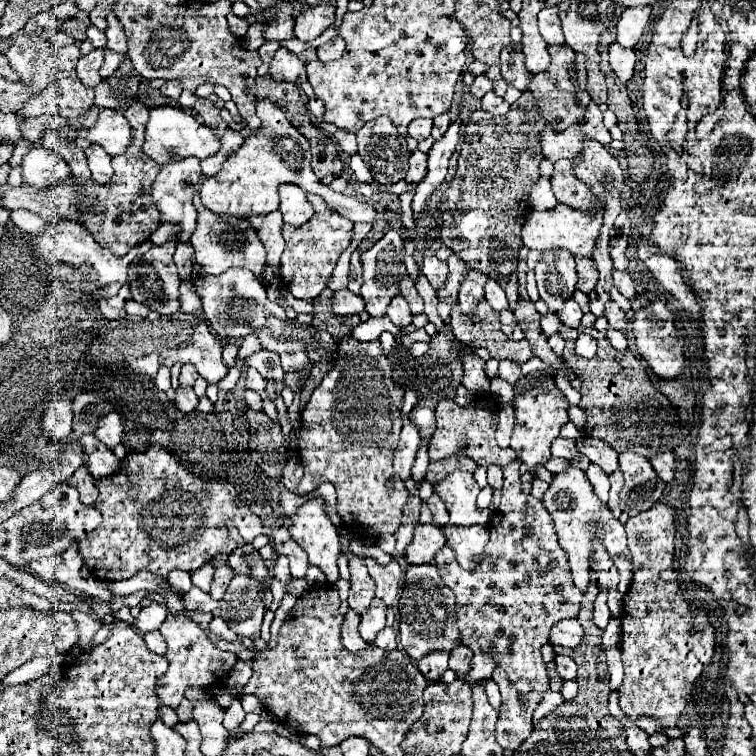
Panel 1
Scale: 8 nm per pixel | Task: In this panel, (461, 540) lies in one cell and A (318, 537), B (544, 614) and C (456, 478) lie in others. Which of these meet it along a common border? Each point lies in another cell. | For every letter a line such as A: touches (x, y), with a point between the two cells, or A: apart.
A: apart
B: touches (483, 554)
C: touches (468, 526)

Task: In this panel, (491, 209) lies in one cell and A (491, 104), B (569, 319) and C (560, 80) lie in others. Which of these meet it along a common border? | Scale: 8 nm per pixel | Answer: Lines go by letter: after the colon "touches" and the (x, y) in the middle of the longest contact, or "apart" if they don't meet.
A: touches (498, 115)
B: apart
C: touches (537, 107)

